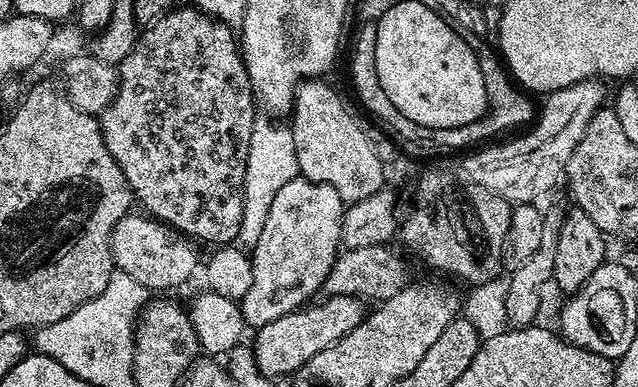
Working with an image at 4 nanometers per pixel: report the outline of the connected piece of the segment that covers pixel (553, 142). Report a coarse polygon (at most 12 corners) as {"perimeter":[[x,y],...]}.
{"perimeter":[[597,79],[548,92],[528,130],[470,150],[462,176],[511,205],[562,180]]}

